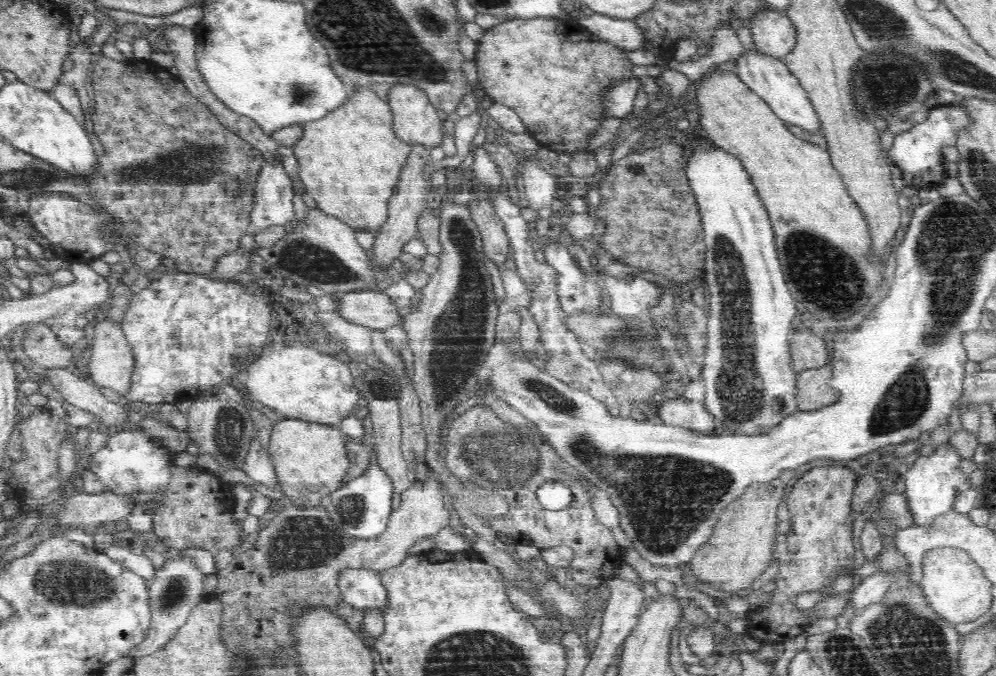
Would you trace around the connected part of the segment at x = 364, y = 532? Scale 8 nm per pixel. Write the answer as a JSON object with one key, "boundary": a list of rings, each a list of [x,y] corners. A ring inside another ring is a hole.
{"boundary":[[[374,448],[370,451],[370,464],[364,474],[342,484],[338,490],[330,495],[330,504],[326,512],[340,532],[347,533],[354,538],[368,539],[382,534],[386,530],[390,515],[392,514],[392,495],[394,486],[388,474],[379,467]]]}

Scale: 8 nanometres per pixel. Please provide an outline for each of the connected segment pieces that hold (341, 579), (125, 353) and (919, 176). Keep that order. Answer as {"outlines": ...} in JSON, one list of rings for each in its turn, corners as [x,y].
{"outlines":[[[[346,569],[338,573],[337,587],[346,604],[363,612],[376,608],[380,614],[385,613],[389,602],[380,573],[372,569]]],[[[98,317],[94,324],[94,338],[92,338],[92,354],[90,354],[89,374],[92,383],[108,395],[124,397],[130,390],[130,380],[135,364],[135,354],[132,346],[123,332],[119,321]]],[[[956,100],[953,104],[946,104],[940,107],[932,107],[927,119],[921,123],[915,123],[910,132],[898,134],[895,136],[892,146],[885,151],[885,154],[890,157],[890,160],[895,163],[901,170],[903,179],[906,184],[919,190],[920,188],[937,188],[948,177],[944,172],[943,160],[944,153],[942,148],[945,146],[955,146],[955,140],[958,138],[958,132],[964,130],[964,127],[969,125],[969,114],[967,114],[964,100]]]]}

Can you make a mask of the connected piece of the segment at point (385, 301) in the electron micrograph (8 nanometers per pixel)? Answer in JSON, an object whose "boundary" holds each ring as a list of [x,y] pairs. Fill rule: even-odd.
{"boundary":[[[382,288],[352,291],[337,297],[338,314],[352,324],[360,324],[384,332],[385,329],[398,325],[402,320],[394,308],[396,304]]]}

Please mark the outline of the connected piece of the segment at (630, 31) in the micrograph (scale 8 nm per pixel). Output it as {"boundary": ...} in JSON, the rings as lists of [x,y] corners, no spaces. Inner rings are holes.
{"boundary":[[[595,13],[588,17],[579,15],[577,21],[588,32],[595,33],[604,41],[623,46],[629,51],[640,48],[645,39],[645,32],[634,19],[612,18]]]}

